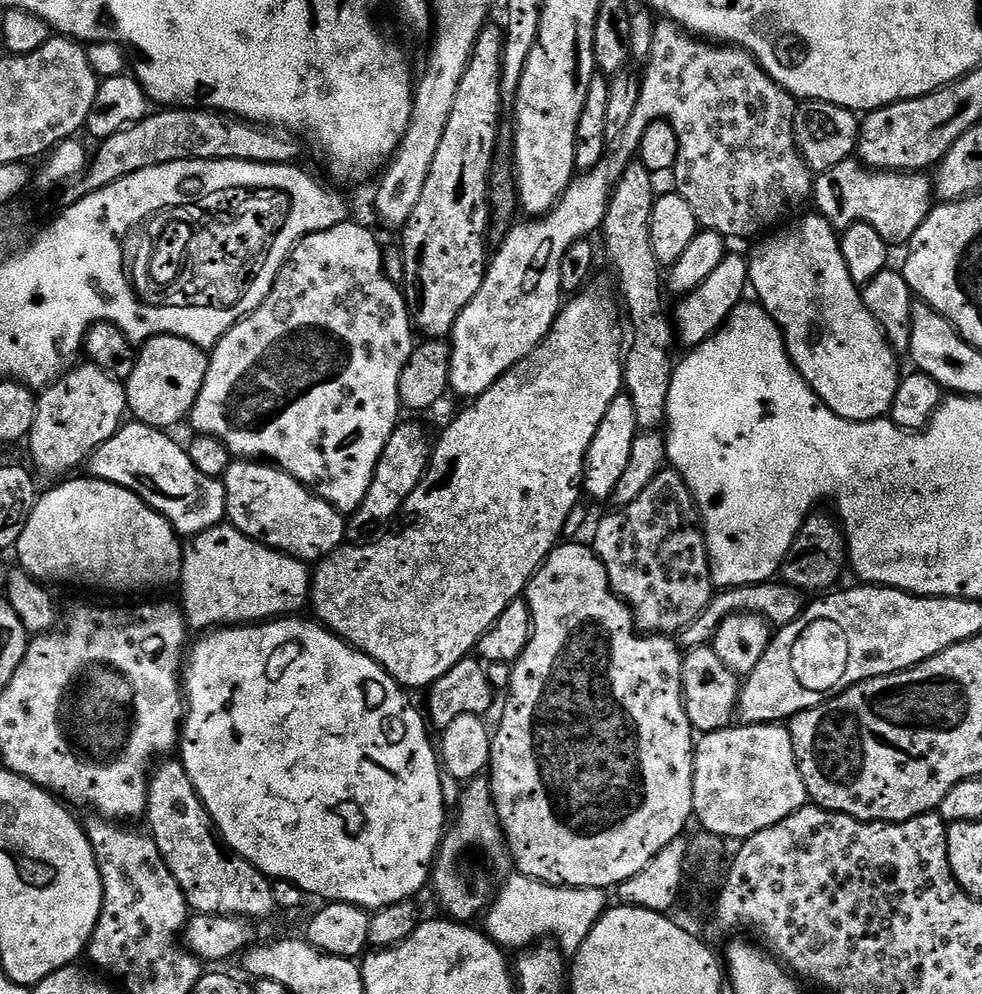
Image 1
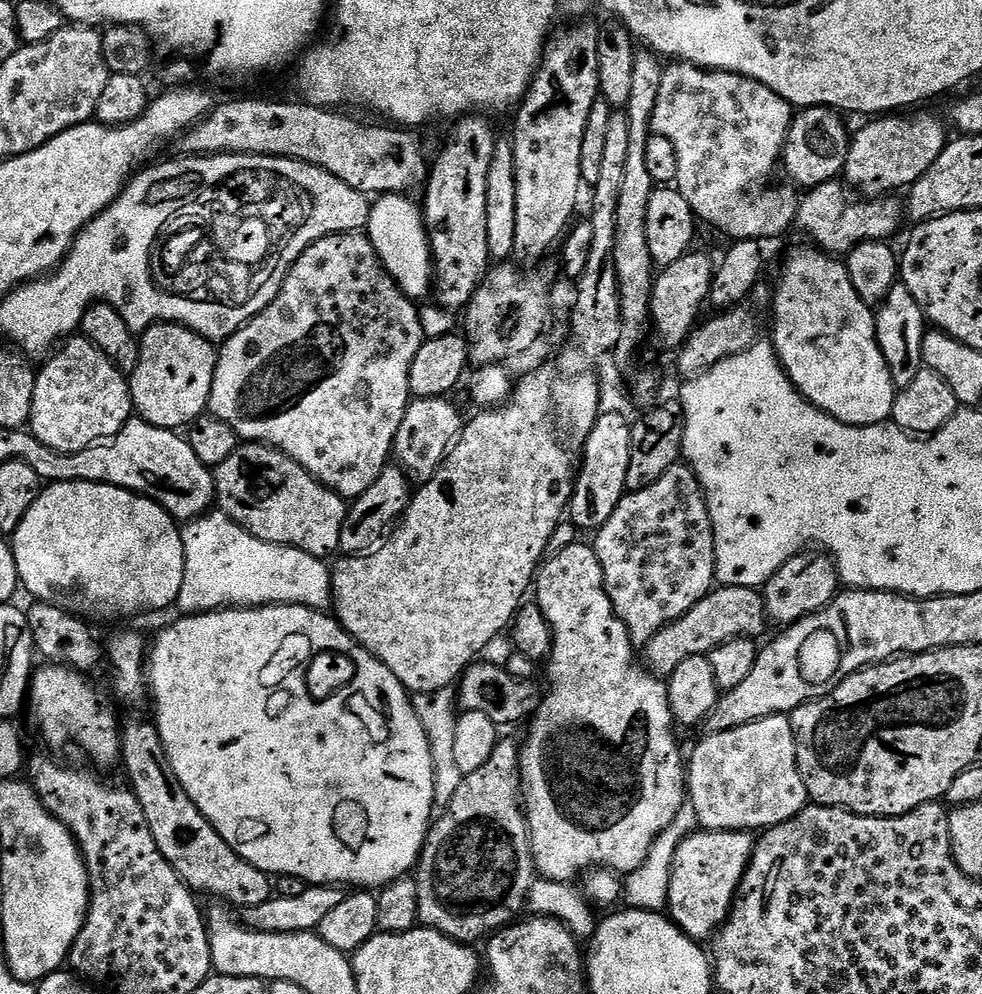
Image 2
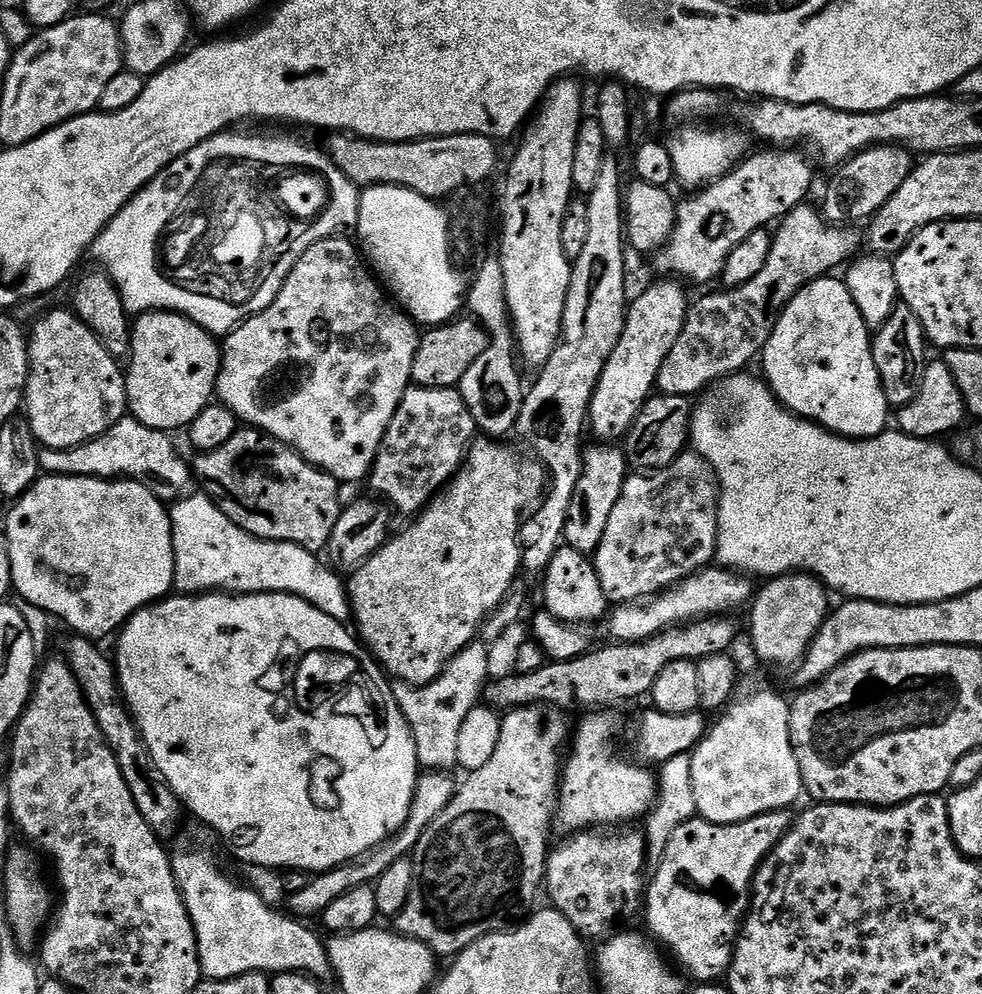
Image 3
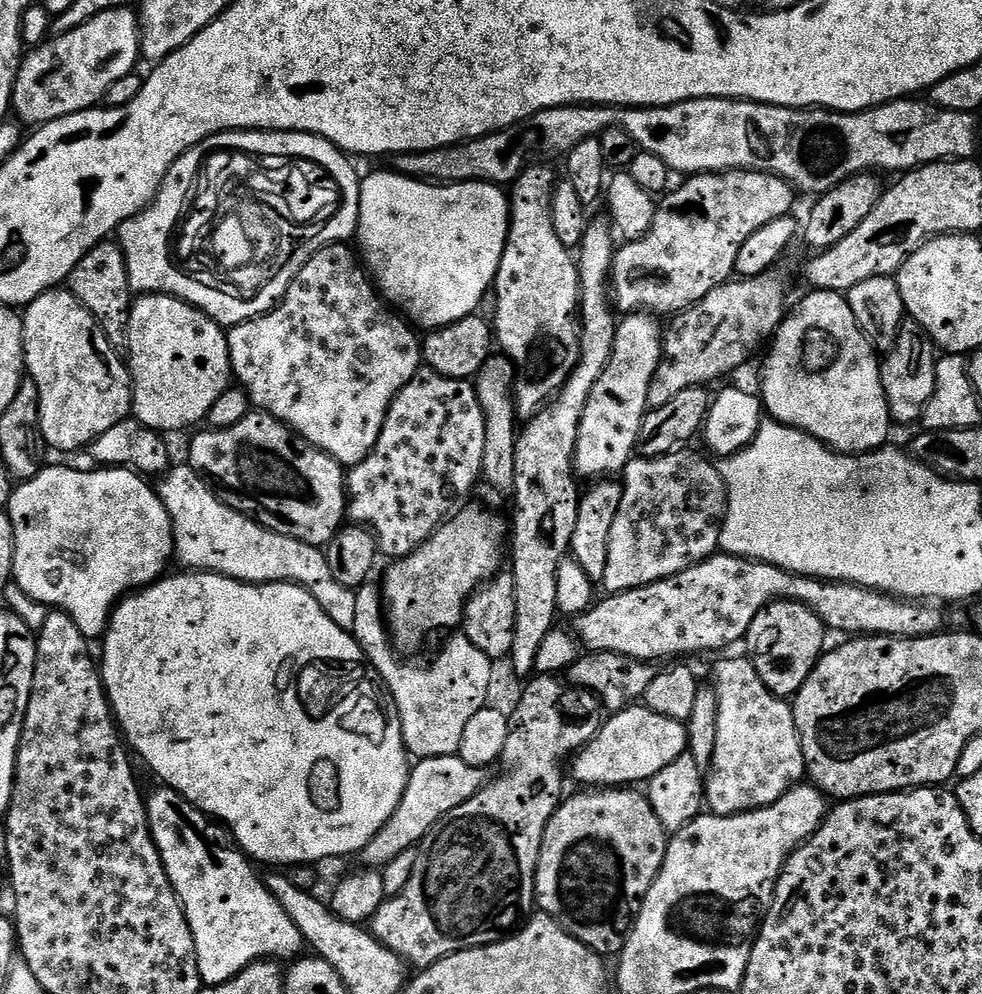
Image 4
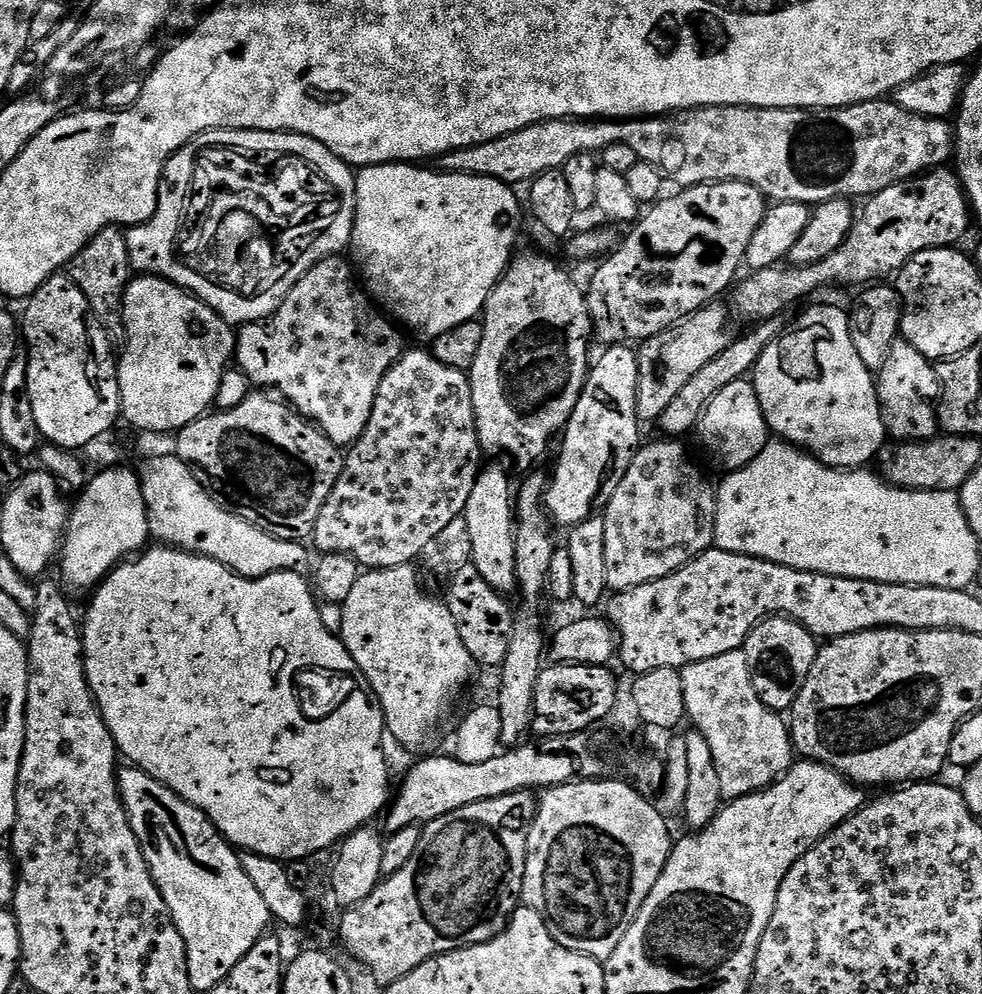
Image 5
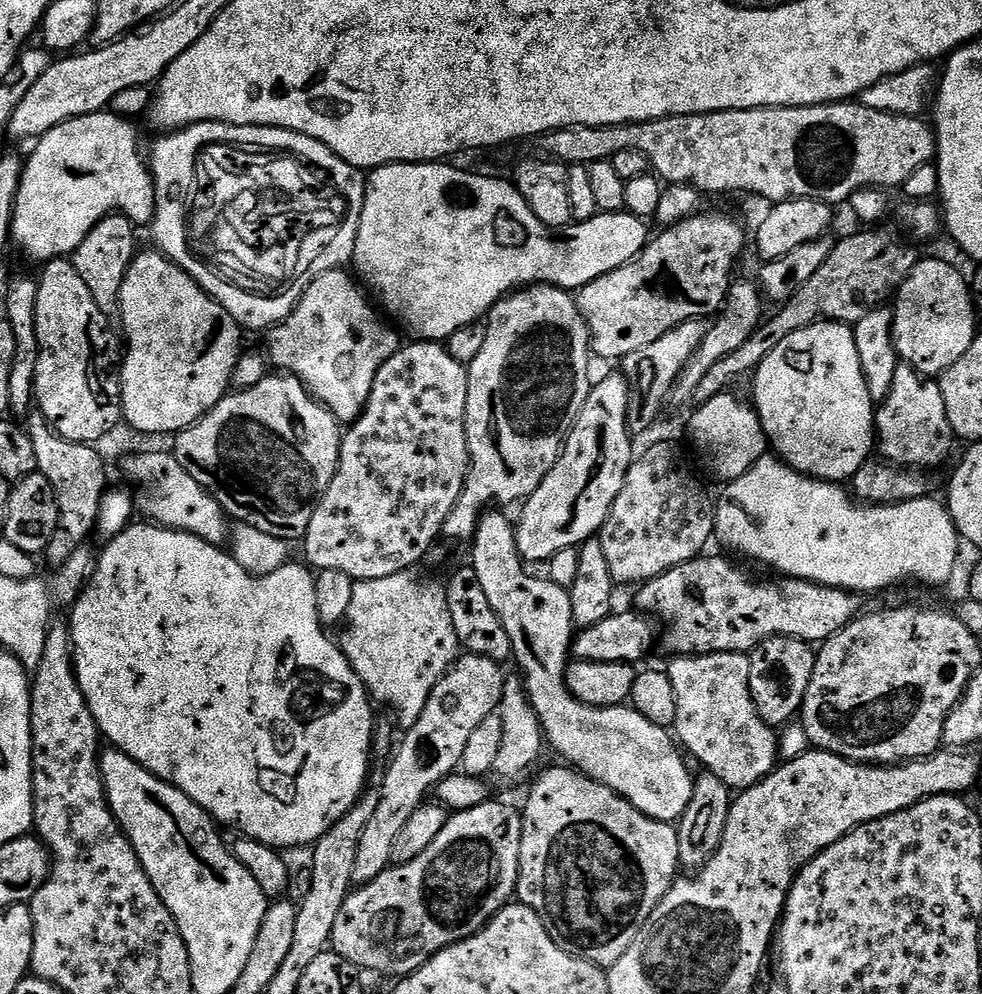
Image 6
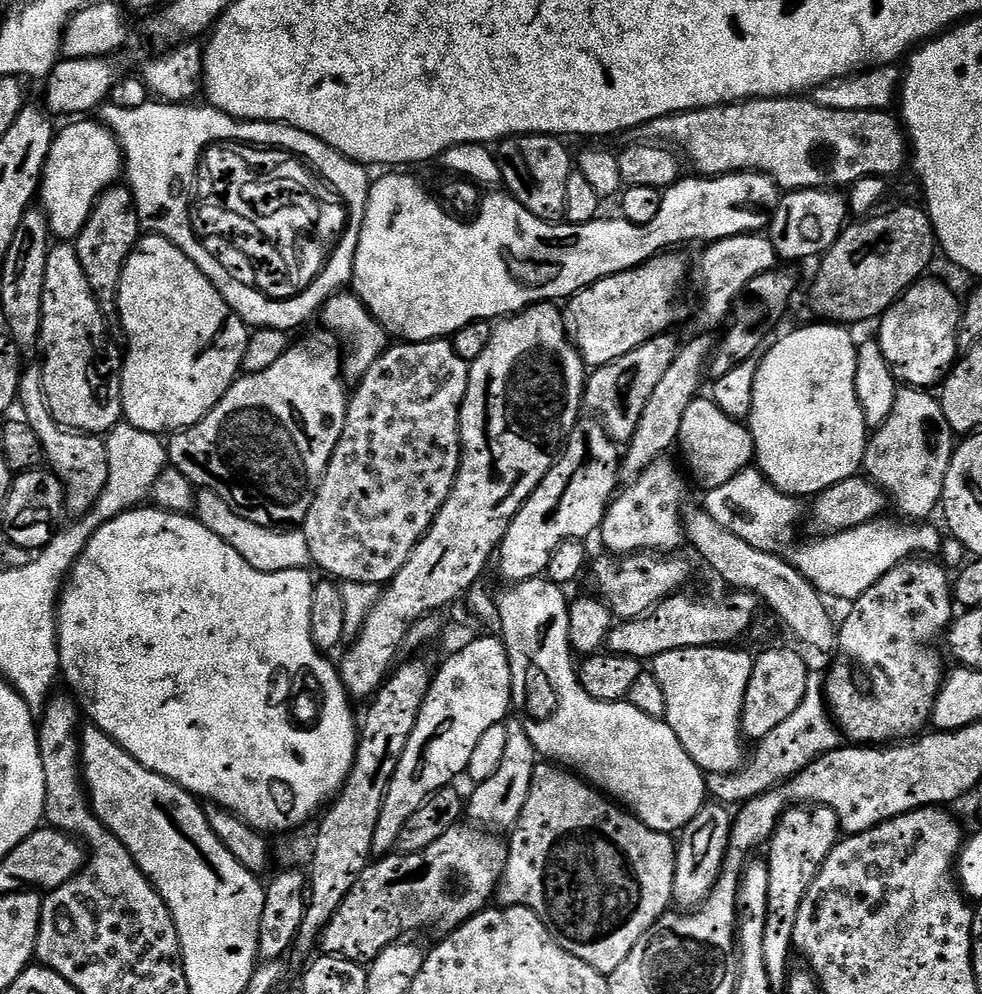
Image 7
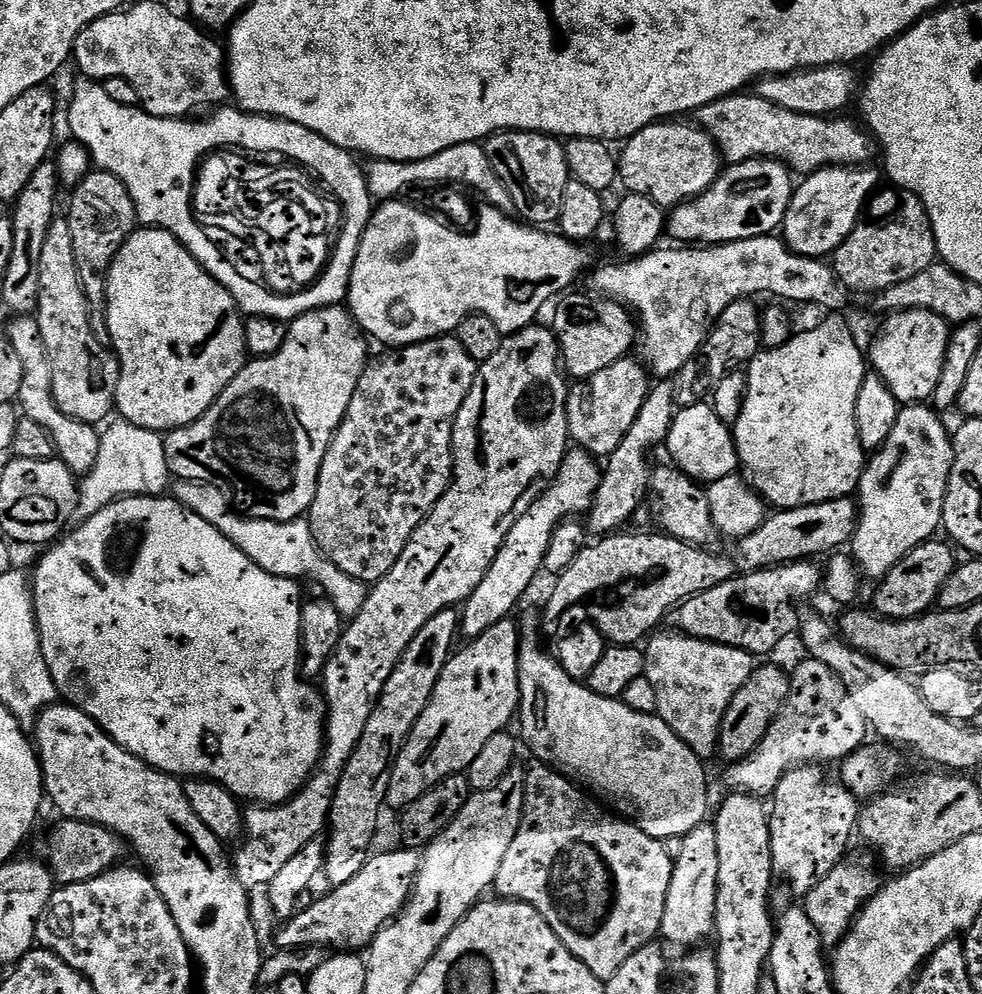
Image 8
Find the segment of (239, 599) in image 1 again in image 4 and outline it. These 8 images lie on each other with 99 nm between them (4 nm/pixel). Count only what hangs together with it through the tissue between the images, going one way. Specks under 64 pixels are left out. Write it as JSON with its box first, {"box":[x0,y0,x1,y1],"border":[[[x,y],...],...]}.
{"box":[158,464,356,629],"border":[[[187,464],[169,467],[159,477],[158,491],[172,523],[175,559],[180,559],[185,569],[213,572],[244,584],[297,584],[312,595],[314,602],[318,602],[340,628],[352,629],[356,593],[334,582],[327,555],[317,545],[298,542],[298,538],[263,528],[249,516],[226,506]]]}

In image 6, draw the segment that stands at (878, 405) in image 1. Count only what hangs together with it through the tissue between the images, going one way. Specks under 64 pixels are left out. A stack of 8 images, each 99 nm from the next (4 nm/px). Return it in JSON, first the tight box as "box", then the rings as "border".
{"box":[752,322,874,482],"border":[[[821,322],[806,326],[802,330],[794,330],[794,334],[790,334],[790,338],[782,338],[782,342],[778,342],[778,346],[774,346],[774,350],[770,350],[770,354],[766,354],[764,361],[756,367],[754,379],[756,379],[752,384],[752,392],[756,395],[754,407],[760,415],[764,432],[768,435],[771,451],[788,463],[796,472],[801,472],[804,476],[811,476],[817,480],[848,482],[851,481],[852,475],[858,470],[858,466],[862,466],[873,455],[874,401],[870,398],[870,390],[866,386],[866,378],[862,374],[862,366],[858,362],[856,333],[849,325]]]}

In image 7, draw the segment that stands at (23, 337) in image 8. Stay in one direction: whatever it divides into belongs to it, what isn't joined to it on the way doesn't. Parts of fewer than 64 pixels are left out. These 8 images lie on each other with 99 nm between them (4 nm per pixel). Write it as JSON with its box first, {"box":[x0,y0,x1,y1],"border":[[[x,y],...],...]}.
{"box":[18,367,108,517],"border":[[[25,367],[20,383],[20,399],[18,401],[22,419],[28,423],[30,430],[38,437],[38,442],[44,451],[44,464],[47,471],[55,476],[64,490],[64,506],[69,517],[85,516],[98,502],[102,490],[106,490],[106,474],[108,473],[108,459],[106,446],[99,435],[86,432],[75,432],[59,424],[50,414],[46,394],[44,393],[43,367]]]}

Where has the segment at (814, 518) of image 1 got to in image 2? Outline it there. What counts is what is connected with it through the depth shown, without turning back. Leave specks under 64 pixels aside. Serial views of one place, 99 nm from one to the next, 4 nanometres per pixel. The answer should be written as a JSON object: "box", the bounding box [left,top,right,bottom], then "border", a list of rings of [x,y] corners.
{"box":[762,550,841,626],"border":[[[805,550],[787,560],[762,589],[764,609],[769,621],[776,626],[787,626],[822,610],[841,591],[838,565],[823,550]]]}

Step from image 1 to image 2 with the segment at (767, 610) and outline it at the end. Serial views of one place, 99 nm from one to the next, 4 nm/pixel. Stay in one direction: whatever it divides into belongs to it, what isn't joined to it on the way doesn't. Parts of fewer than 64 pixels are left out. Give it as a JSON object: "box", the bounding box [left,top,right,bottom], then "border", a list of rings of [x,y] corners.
{"box":[642,586,770,678],"border":[[[716,586],[705,594],[702,602],[690,606],[690,610],[682,614],[682,618],[662,626],[662,630],[658,630],[658,634],[654,634],[648,644],[643,645],[642,660],[648,671],[667,678],[680,663],[686,662],[686,658],[707,656],[730,640],[760,638],[767,628],[770,628],[770,621],[764,609],[763,595],[757,589],[746,586]]]}

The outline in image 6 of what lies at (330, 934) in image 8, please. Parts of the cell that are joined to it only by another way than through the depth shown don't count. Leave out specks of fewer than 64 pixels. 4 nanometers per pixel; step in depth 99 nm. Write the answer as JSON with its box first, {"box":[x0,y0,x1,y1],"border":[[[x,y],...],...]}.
{"box":[330,798,524,978],"border":[[[495,798],[489,799],[483,804],[468,808],[465,812],[453,811],[448,817],[446,826],[438,830],[438,838],[414,858],[414,862],[405,864],[392,864],[374,882],[361,884],[355,890],[349,891],[346,902],[342,902],[342,910],[338,910],[338,918],[334,921],[334,934],[330,945],[331,951],[337,952],[346,962],[355,964],[357,969],[369,968],[372,972],[381,972],[384,976],[396,976],[403,978],[409,976],[411,972],[423,966],[427,960],[434,958],[444,948],[449,948],[452,944],[457,944],[460,940],[470,938],[478,930],[482,930],[492,921],[500,911],[515,897],[516,883],[518,882],[518,870],[520,869],[520,843],[522,842],[522,822],[524,821],[521,809],[512,804],[499,804]]]}

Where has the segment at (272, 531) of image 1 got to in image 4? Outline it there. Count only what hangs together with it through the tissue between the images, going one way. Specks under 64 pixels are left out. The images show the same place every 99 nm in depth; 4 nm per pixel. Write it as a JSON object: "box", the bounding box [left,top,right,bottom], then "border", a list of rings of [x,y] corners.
{"box":[187,410,346,546],"border":[[[259,410],[249,411],[238,426],[203,431],[192,436],[187,465],[206,481],[212,493],[226,506],[249,516],[263,528],[307,544],[327,546],[340,531],[346,518],[346,472],[334,458],[313,444],[307,444],[287,424]]]}

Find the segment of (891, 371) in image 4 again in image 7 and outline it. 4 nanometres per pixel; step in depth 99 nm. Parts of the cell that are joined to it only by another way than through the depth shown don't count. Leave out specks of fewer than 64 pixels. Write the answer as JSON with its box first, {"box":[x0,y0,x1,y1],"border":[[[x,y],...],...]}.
{"box":[862,386,954,522],"border":[[[907,386],[901,387],[896,393],[894,398],[894,410],[890,410],[890,418],[886,418],[886,422],[880,428],[875,429],[871,433],[868,441],[868,448],[864,451],[864,462],[862,465],[863,471],[866,473],[868,479],[875,481],[880,488],[884,489],[891,500],[891,503],[896,504],[896,508],[901,512],[901,517],[907,518],[912,522],[924,522],[929,518],[928,515],[932,511],[941,507],[944,499],[944,483],[946,482],[946,470],[950,470],[950,462],[952,461],[952,453],[954,451],[954,433],[952,427],[946,422],[946,414],[942,414],[942,406],[940,405],[939,399],[931,391],[922,388],[910,388]]]}

